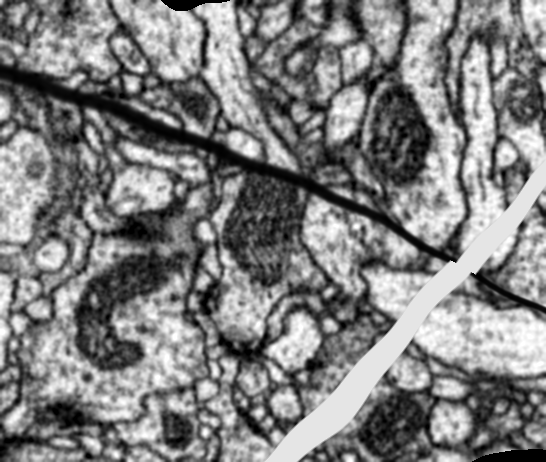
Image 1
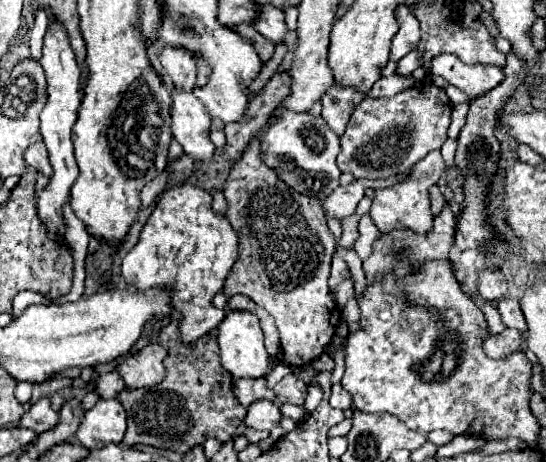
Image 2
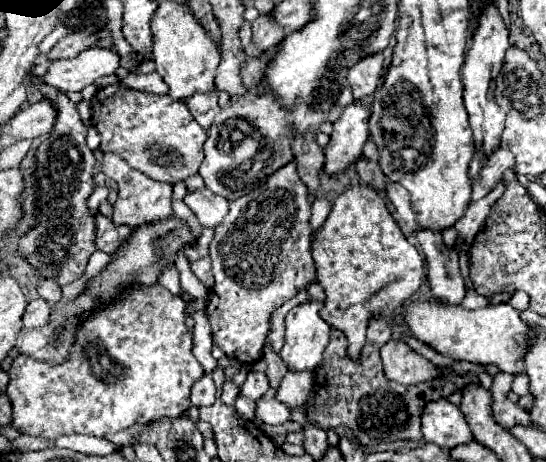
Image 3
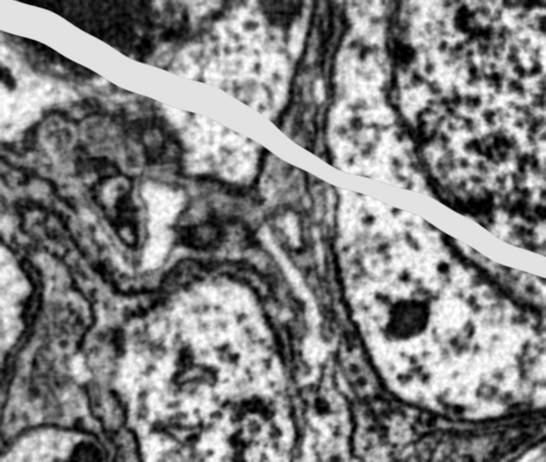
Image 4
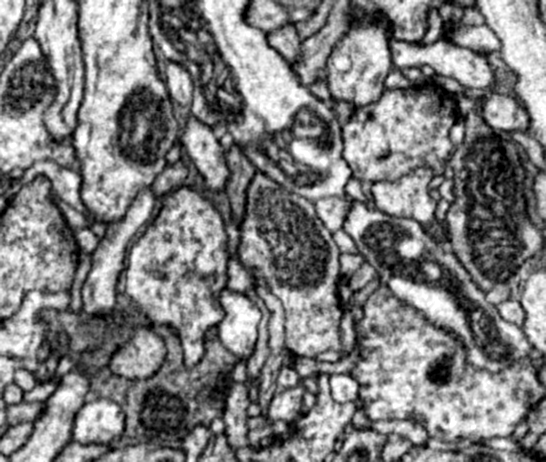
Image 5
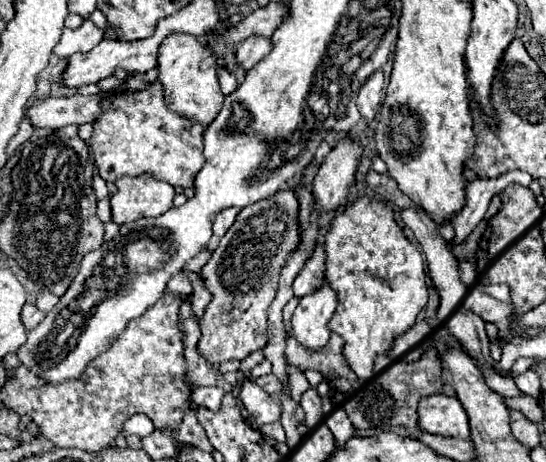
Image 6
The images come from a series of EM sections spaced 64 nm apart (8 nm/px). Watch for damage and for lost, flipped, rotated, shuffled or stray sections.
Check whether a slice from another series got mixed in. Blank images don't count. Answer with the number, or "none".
4

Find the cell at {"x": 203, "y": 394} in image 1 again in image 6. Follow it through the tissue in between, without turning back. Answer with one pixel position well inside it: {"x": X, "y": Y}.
{"x": 210, "y": 398}

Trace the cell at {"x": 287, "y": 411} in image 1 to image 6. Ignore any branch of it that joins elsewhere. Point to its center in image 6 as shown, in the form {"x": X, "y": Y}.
{"x": 259, "y": 406}

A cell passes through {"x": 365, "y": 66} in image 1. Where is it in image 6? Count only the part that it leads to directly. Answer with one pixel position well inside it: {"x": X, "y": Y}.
{"x": 369, "y": 98}

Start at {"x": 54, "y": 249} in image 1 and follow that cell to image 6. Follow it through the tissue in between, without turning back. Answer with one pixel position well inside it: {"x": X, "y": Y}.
{"x": 45, "y": 302}

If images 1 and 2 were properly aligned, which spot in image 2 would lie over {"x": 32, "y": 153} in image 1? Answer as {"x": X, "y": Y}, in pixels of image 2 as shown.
{"x": 507, "y": 180}

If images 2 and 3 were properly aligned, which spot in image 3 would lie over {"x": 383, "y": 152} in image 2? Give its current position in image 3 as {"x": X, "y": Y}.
{"x": 162, "y": 152}

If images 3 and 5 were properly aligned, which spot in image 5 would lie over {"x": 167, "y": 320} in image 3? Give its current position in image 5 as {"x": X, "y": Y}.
{"x": 378, "y": 320}

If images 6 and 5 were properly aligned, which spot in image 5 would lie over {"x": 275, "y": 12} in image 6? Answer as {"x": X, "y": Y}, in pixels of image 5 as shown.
{"x": 271, "y": 11}

